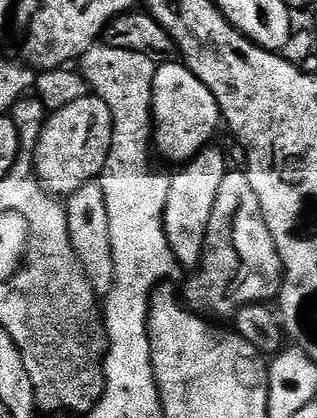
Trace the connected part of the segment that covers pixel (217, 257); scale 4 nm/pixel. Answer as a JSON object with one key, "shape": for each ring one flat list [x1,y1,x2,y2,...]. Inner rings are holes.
{"shape":[[226,173,223,184,219,184,219,196,215,196,215,208,211,212,211,224,205,237,205,257,200,267,185,282,183,302,188,309,198,316,213,316,218,314,225,318,236,315,245,306,255,306,268,303,268,298,276,299,281,293,281,257,277,251,275,240,263,220,263,212,259,208,259,196,255,196,255,188,251,188,248,173]]}

